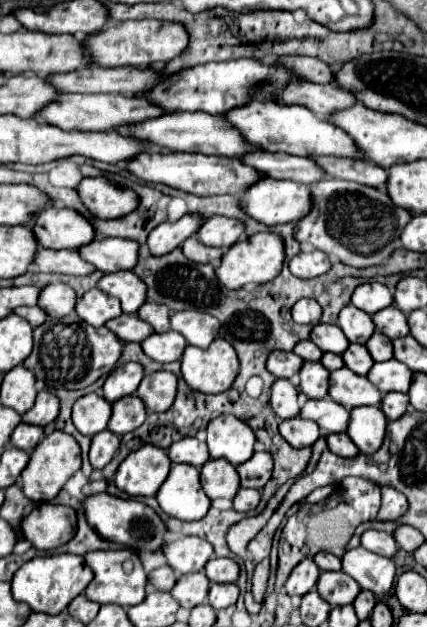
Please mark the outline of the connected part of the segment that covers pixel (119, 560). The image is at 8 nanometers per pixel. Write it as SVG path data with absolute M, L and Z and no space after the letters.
M98 550L98 552L88 552L84 556L84 560L88 562L88 566L96 574L96 580L90 582L88 588L86 588L88 600L98 602L98 604L120 604L124 608L130 608L130 606L140 604L146 598L148 578L146 578L146 572L142 568L138 556L132 550Z

